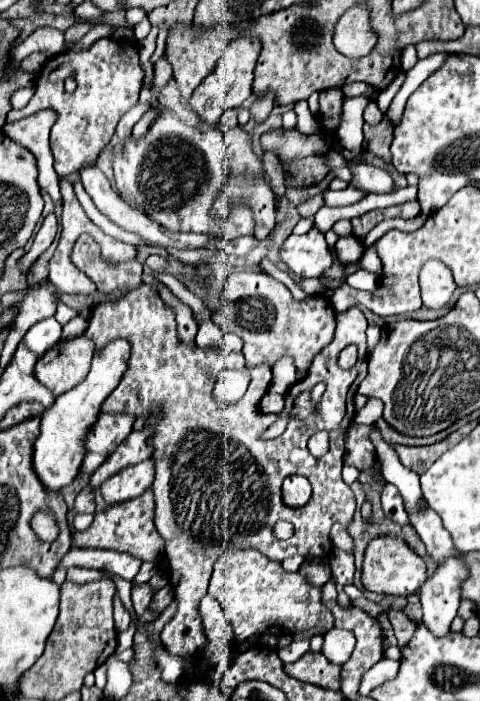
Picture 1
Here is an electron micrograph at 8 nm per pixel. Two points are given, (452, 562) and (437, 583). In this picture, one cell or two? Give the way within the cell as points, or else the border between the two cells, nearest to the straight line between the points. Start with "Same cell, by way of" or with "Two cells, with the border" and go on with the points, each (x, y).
Same cell, by way of (445, 573)

